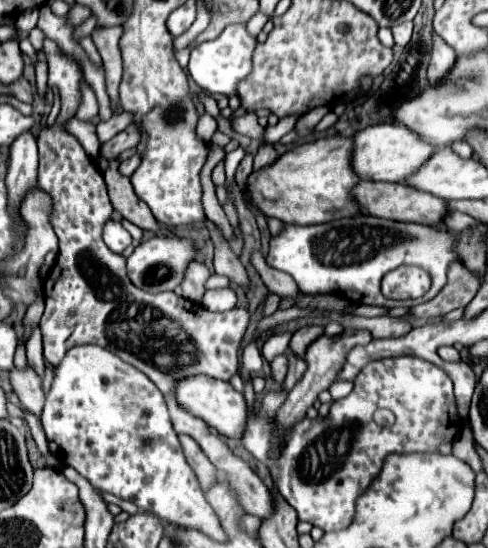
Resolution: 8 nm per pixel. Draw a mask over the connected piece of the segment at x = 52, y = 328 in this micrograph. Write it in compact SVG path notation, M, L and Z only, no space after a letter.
M50 39L44 41L44 53L48 57L48 85L58 87L60 91L60 115L54 125L42 127L38 135L38 153L40 153L40 171L38 171L38 187L46 191L52 199L52 213L50 223L54 227L54 233L60 241L60 253L46 277L46 311L40 321L42 339L44 339L44 359L52 363L54 367L62 361L68 349L74 345L100 345L112 353L116 353L122 361L134 365L138 371L142 371L162 393L170 393L176 385L176 381L188 377L188 375L210 375L222 381L228 381L236 369L238 369L238 351L242 337L248 327L248 309L236 307L226 313L212 313L206 311L206 307L188 301L184 297L178 297L176 293L146 293L134 283L130 283L126 275L126 259L118 253L112 253L106 243L102 241L102 227L106 221L112 219L112 201L108 197L108 189L102 177L102 171L98 169L96 161L90 159L80 145L80 141L66 131L66 121L74 117L78 105L80 105L80 71L78 63L70 61L62 55L58 45Z

